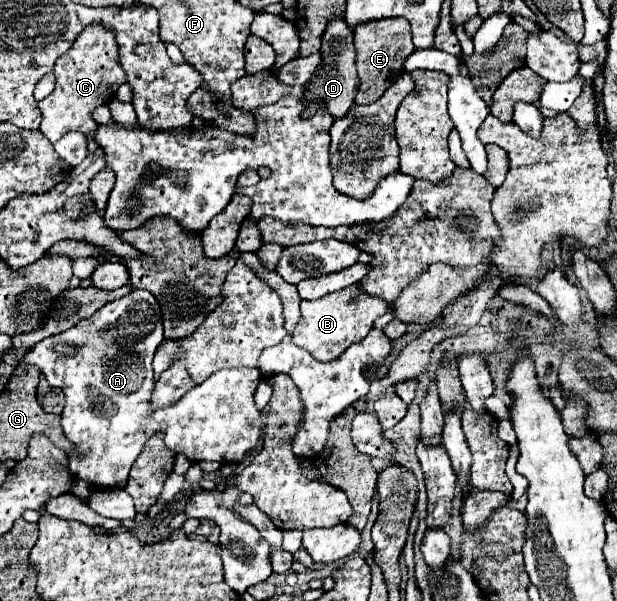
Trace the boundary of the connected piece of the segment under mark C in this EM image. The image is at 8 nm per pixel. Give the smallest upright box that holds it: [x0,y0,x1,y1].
[39,24,125,154]

